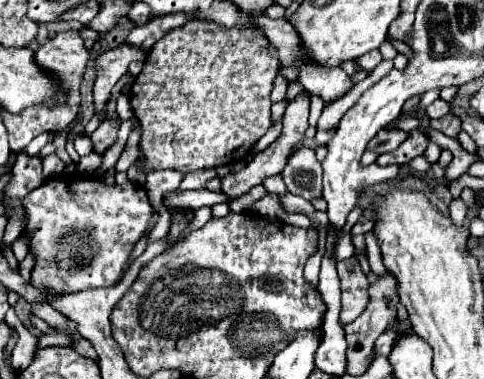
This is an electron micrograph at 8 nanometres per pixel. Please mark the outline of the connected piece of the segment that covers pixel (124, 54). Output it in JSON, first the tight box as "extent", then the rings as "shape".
{"extent":[94,43,146,115],"shape":[[[128,43],[110,49],[100,55],[96,65],[96,83],[94,83],[94,107],[100,115],[106,109],[106,101],[110,99],[110,91],[118,79],[128,73],[128,65],[132,61],[144,61],[146,51],[140,47],[132,47]]]}

